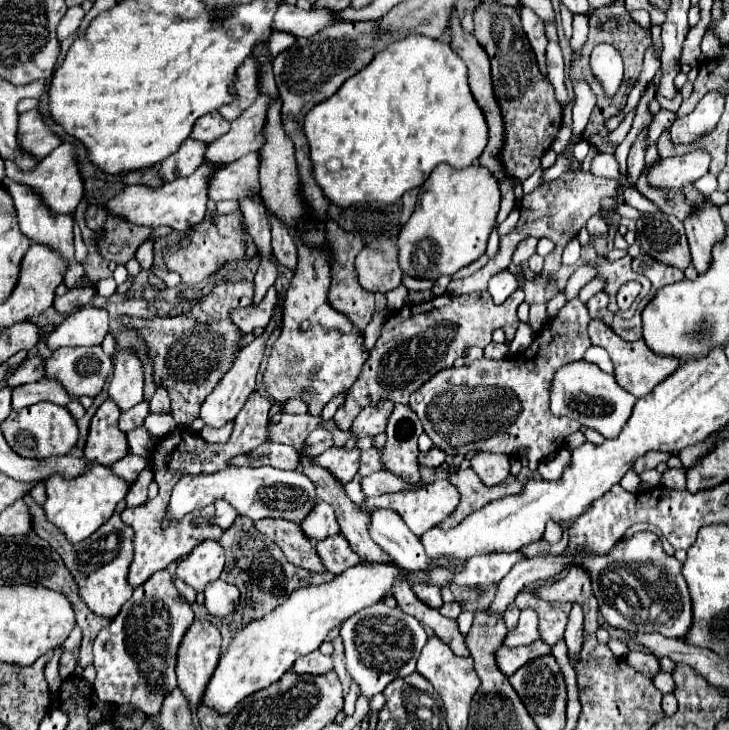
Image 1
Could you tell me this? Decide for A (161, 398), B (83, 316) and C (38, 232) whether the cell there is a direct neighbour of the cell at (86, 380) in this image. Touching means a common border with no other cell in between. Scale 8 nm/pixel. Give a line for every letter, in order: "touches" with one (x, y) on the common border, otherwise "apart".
A: apart
B: touches (77, 345)
C: apart

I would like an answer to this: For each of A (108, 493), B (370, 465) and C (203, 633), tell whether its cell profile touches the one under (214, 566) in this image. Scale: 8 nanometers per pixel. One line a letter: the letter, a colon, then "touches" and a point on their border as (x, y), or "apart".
A: apart
B: apart
C: apart

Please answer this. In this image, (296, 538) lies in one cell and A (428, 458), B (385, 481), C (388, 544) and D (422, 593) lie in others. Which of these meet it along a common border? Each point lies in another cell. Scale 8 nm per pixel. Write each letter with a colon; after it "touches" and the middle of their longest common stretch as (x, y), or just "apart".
A: apart
B: apart
C: apart
D: apart

